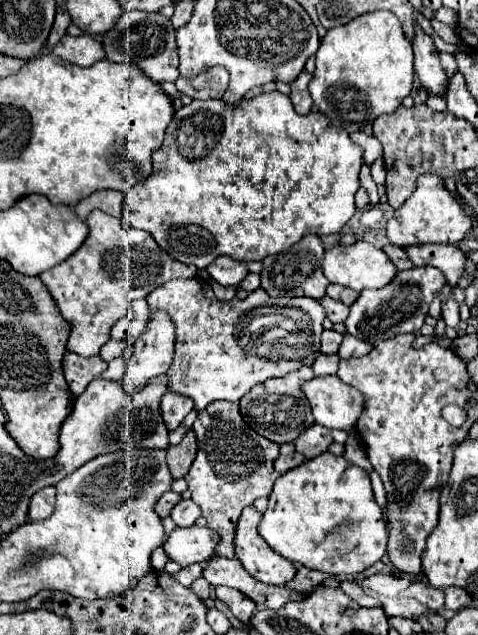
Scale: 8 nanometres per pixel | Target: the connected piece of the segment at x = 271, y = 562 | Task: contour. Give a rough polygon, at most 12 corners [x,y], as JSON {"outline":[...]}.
{"outline":[[243,509],[235,555],[257,581],[285,585],[295,565],[257,531],[261,513]]}

